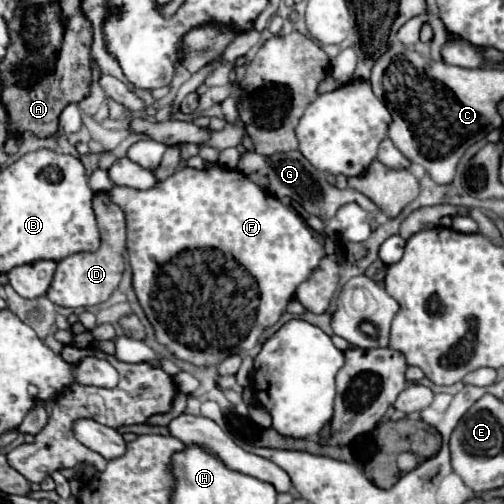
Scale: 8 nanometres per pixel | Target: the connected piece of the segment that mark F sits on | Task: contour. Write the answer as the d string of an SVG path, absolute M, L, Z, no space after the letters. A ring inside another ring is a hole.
M219 165L213 169L207 169L207 171L197 171L197 169L185 167L183 171L177 171L175 175L171 175L169 179L159 181L159 185L153 189L139 191L139 189L129 189L129 187L113 187L109 191L109 195L111 195L111 201L117 203L125 211L125 217L127 217L127 251L129 251L131 269L133 269L133 289L135 289L135 295L137 295L149 323L155 329L155 339L163 347L167 347L167 351L173 353L175 359L187 361L195 367L219 365L223 359L227 359L231 355L247 357L247 353L257 345L263 331L273 327L279 321L289 299L295 295L297 287L309 279L309 275L319 267L319 261L325 255L323 245L315 239L311 227L295 213L295 209L289 209L277 197L259 189L253 181L249 181L239 171L225 169ZM195 249L217 249L221 253L213 253L213 255L207 255L205 259L201 259L199 257L201 253L187 253L187 251L195 251Z

